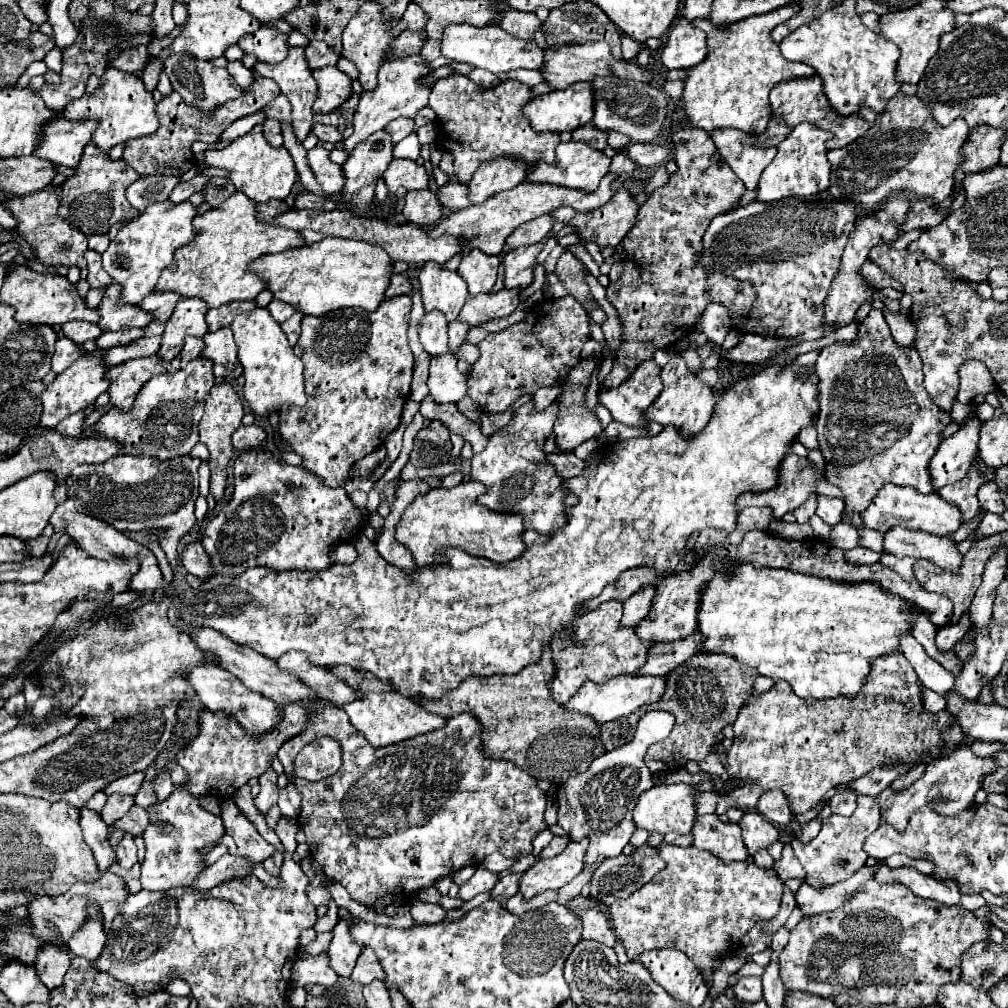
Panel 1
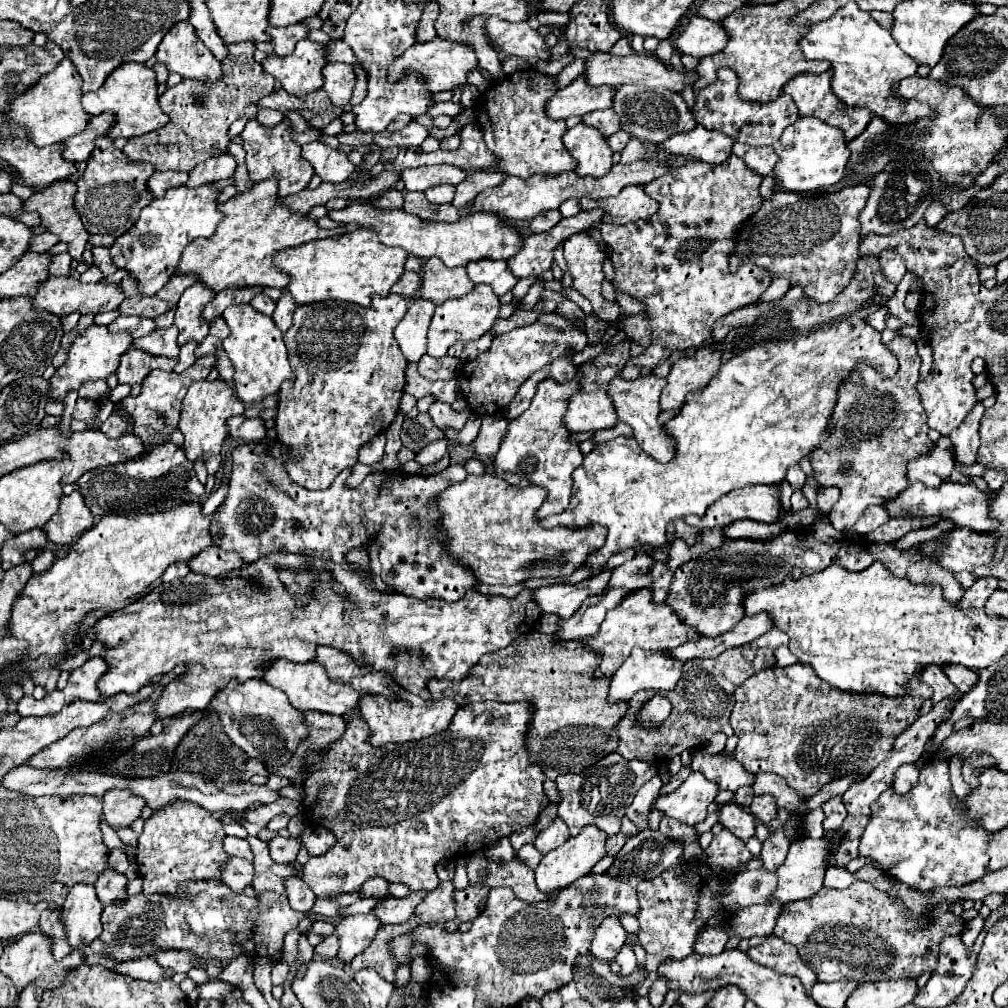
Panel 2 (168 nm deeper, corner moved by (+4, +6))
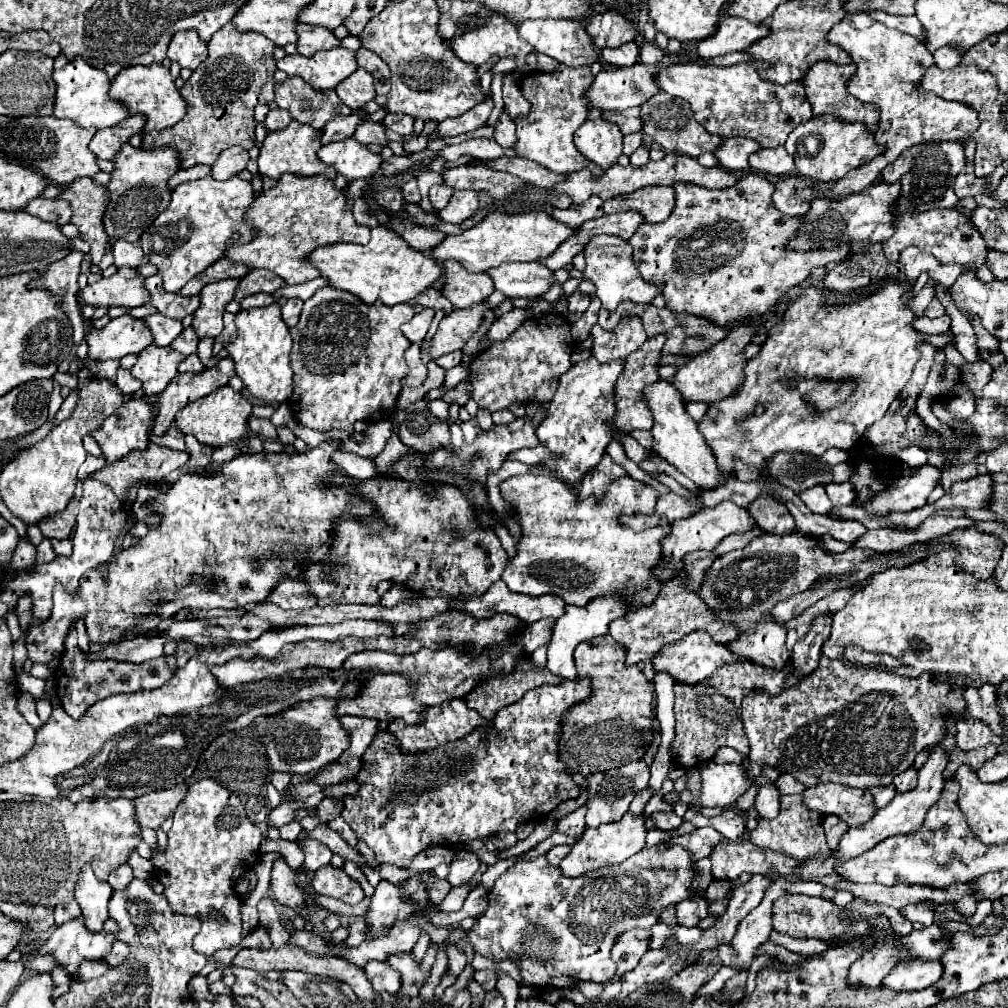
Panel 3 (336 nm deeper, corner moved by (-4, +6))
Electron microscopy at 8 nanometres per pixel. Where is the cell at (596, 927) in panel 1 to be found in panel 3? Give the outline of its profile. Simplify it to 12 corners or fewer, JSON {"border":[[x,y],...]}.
{"border":[[630,929],[612,949],[618,971],[632,971],[652,943],[650,929]]}

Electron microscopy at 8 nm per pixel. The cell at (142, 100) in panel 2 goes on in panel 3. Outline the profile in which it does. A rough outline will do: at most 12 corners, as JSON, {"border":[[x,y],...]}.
{"border":[[168,67],[122,69],[110,97],[148,117],[144,131],[186,115]]}

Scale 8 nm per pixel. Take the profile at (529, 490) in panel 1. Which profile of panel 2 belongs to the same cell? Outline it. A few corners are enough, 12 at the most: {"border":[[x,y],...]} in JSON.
{"border":[[544,379],[494,455],[492,473],[540,485],[538,519],[564,513],[580,447],[562,427],[578,389]]}

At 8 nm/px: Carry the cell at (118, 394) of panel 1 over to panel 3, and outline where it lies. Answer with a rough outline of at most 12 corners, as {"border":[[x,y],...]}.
{"border":[[150,345],[138,355],[132,375],[148,397],[160,395],[178,375],[184,355]]}

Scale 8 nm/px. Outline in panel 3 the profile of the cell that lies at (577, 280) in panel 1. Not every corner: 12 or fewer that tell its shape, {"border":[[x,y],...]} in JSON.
{"border":[[596,235],[584,247],[586,279],[602,307],[652,303],[628,241]]}

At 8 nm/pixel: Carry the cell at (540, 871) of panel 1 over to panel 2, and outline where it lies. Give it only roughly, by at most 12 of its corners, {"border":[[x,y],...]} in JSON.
{"border":[[606,833],[580,835],[534,869],[542,893],[568,887],[606,855]]}

